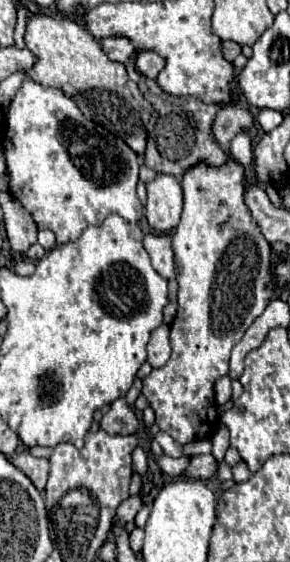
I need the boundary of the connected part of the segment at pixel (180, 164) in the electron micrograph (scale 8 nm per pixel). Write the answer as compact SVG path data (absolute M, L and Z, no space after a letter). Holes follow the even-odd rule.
M134 55L126 63L128 77L138 85L142 95L152 103L154 113L148 123L148 143L144 151L144 165L154 169L156 173L168 173L180 179L188 169L196 165L208 165L208 167L220 167L230 161L230 157L220 149L220 145L214 139L212 133L212 121L222 109L222 105L206 105L194 97L170 97L168 93L162 93L158 89L156 81L150 81L142 77L134 69ZM164 95L164 97L162 97Z

